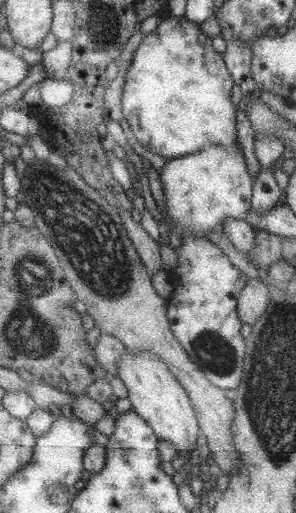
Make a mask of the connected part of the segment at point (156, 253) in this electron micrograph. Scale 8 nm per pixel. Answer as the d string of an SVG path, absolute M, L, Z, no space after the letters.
M124 209L119 211L122 223L125 225L129 238L133 241L134 247L142 263L146 266L149 274L152 276L163 269L162 258L160 256L160 246L152 238L140 222L134 221L131 212Z

